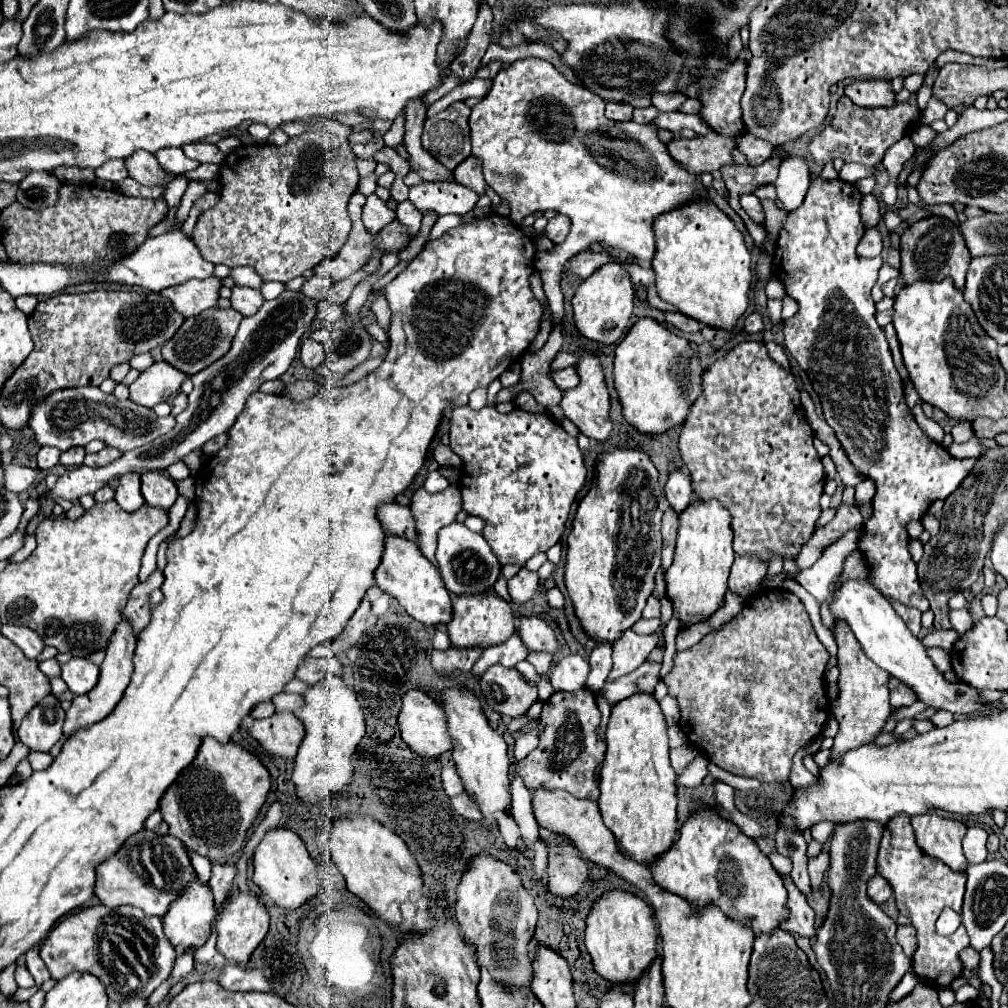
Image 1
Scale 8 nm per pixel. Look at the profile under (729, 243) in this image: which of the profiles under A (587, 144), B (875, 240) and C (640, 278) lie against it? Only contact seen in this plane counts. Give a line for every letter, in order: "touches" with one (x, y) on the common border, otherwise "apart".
A: touches (665, 212)
B: apart
C: touches (654, 272)

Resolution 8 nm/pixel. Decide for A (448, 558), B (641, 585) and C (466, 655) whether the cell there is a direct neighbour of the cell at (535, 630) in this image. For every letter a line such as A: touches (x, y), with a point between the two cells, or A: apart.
A: apart
B: apart
C: apart

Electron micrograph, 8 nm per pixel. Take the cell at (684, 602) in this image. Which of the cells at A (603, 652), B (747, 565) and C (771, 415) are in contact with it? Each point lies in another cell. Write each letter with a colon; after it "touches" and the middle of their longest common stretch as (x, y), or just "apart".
A: apart
B: touches (729, 571)
C: touches (730, 516)

